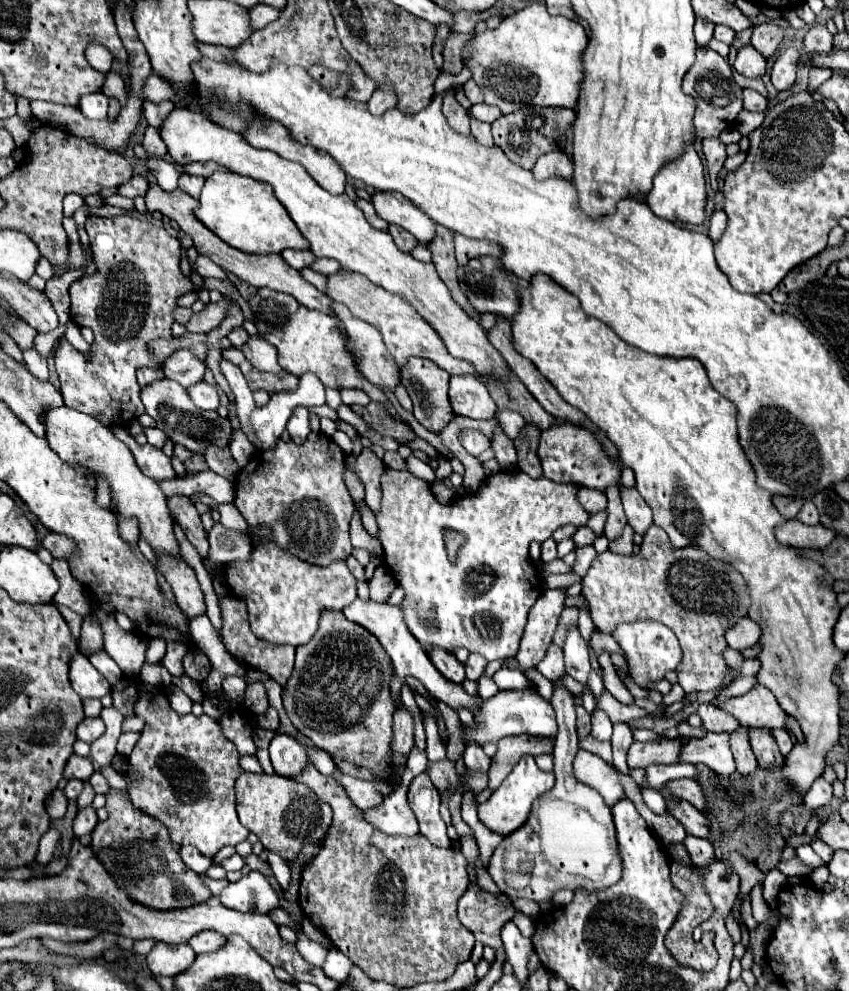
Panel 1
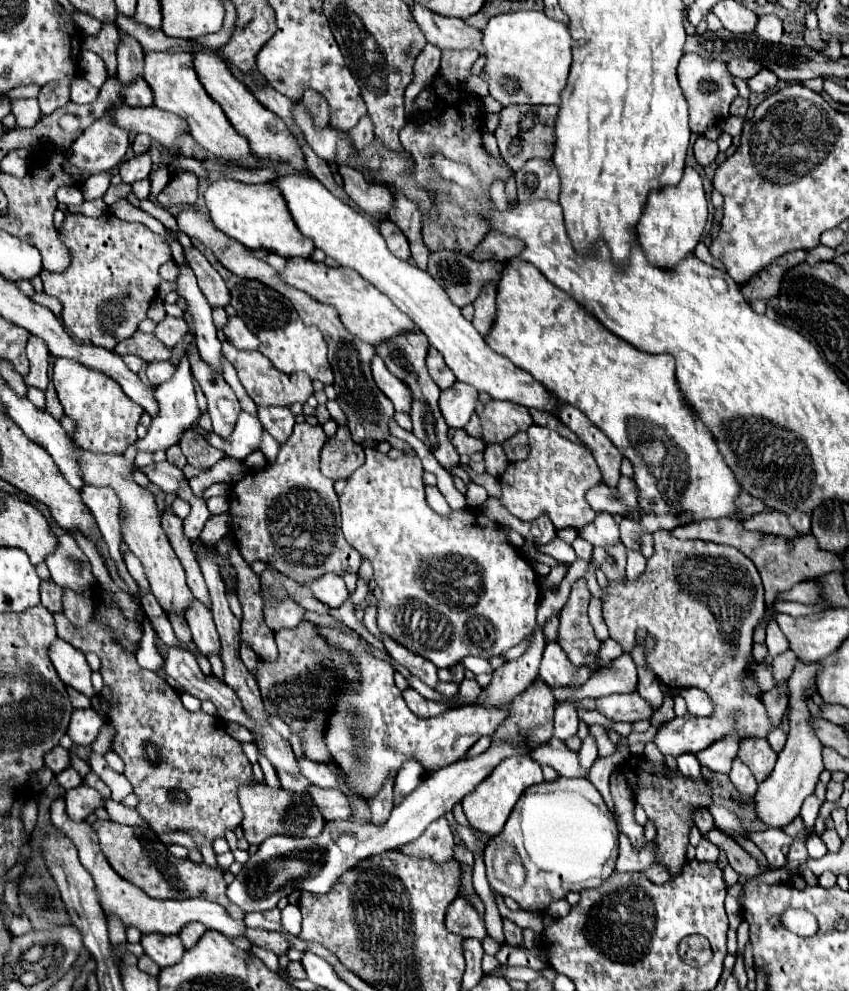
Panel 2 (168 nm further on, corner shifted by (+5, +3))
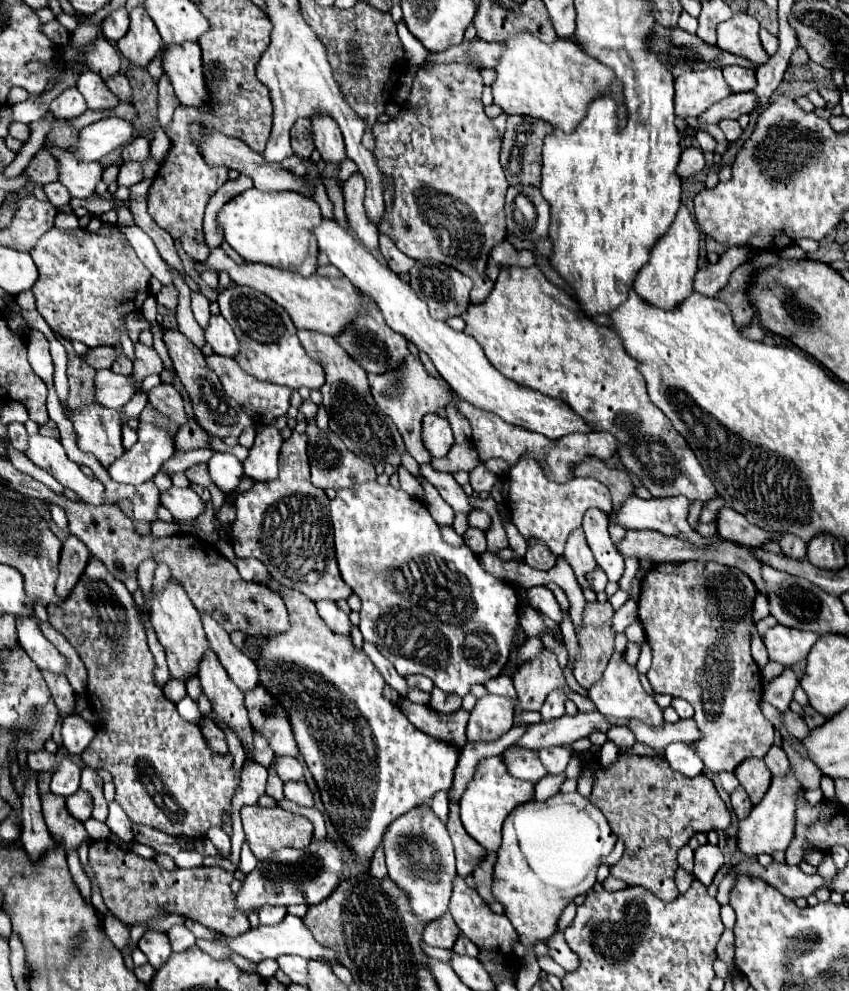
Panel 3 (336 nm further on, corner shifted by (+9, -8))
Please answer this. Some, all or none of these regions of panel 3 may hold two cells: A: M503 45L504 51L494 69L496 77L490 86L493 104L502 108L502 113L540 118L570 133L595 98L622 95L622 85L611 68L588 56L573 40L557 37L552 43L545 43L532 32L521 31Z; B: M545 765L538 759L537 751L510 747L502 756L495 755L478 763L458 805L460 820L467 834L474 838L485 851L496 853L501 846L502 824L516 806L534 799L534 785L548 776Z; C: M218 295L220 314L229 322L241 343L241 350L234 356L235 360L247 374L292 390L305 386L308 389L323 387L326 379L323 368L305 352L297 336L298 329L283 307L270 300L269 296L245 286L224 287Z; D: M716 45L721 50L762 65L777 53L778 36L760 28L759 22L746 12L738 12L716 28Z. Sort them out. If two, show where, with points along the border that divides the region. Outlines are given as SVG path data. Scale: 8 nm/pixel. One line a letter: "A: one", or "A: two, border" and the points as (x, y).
A: one
B: two, border (502, 756), (506, 770), (511, 775), (527, 779), (533, 785)
C: one
D: two, border (760, 28), (758, 31), (759, 41), (769, 56)

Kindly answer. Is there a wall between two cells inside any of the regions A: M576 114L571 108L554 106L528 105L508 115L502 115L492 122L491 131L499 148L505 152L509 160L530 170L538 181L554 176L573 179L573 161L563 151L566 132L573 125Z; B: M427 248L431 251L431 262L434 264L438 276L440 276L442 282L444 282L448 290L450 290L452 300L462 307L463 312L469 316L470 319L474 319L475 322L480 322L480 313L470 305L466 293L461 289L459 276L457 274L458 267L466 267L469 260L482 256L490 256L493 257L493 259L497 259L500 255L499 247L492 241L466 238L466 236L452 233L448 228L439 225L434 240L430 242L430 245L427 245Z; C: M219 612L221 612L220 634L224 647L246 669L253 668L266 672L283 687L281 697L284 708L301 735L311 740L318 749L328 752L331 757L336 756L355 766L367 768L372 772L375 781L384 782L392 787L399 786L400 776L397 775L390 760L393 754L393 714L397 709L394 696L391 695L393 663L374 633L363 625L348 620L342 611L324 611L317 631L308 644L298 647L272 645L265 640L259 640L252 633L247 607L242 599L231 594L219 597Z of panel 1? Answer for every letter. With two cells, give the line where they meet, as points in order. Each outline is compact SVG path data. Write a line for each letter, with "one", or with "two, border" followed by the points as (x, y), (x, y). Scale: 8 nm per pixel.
A: two, border (562, 150), (547, 151), (540, 155), (535, 160), (531, 170)
B: two, border (454, 233), (452, 236), (454, 257), (459, 266)
C: two, border (296, 647), (293, 669), (285, 687)

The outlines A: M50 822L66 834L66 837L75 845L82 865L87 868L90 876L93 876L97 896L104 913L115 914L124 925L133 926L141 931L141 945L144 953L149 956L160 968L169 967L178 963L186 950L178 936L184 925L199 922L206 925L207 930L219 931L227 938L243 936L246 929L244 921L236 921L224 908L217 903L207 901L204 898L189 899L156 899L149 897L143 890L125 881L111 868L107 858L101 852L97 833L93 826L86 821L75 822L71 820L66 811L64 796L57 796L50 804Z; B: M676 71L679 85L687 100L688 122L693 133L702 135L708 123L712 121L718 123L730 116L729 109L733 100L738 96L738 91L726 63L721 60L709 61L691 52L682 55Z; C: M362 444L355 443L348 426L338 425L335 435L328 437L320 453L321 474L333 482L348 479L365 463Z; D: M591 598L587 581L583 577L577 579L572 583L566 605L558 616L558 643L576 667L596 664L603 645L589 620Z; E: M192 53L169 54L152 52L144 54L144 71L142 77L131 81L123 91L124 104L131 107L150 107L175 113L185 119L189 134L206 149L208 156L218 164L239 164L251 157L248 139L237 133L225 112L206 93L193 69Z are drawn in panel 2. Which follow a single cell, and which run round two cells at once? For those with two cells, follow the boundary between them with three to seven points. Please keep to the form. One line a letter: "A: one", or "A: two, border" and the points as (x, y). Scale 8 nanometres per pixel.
A: two, border (142, 934), (156, 932), (177, 935)
B: one
C: one
D: one
E: two, border (142, 76), (152, 92), (152, 105)

